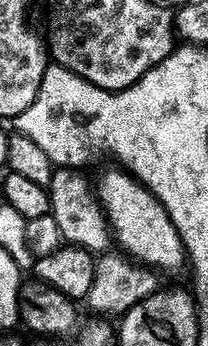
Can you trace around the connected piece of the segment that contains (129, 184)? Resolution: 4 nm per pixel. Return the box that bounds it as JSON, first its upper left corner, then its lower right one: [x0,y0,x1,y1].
[94,167,185,273]

